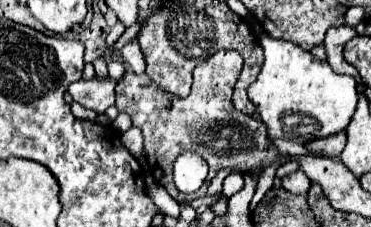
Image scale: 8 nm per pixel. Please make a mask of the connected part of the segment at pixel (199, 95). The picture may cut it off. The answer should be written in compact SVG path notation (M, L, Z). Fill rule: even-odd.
M217 51L215 55L211 55L209 59L205 59L203 63L199 63L193 71L193 87L191 87L191 93L189 97L185 99L179 99L179 97L171 97L167 91L163 91L161 87L157 87L145 73L143 75L137 75L133 73L131 69L127 69L125 77L117 83L115 87L115 95L117 95L117 109L119 111L125 111L131 115L133 119L133 125L135 127L141 127L143 131L143 139L145 139L145 157L153 169L153 175L157 179L157 183L161 183L167 193L177 199L177 201L193 201L193 199L199 199L203 195L207 195L207 187L211 183L211 179L221 171L221 169L235 169L239 173L249 173L249 169L265 169L269 167L271 163L279 161L281 155L275 147L273 141L269 141L269 135L265 131L265 123L257 117L249 117L241 111L237 111L231 103L231 97L233 97L233 85L237 83L237 77L241 73L241 67L243 67L243 59L237 51ZM185 151L193 151L193 153L199 153L207 163L209 163L209 175L207 175L207 181L203 183L203 187L193 193L193 195L183 195L183 193L177 193L177 189L171 185L171 173L173 173L173 163L175 159L185 153Z

